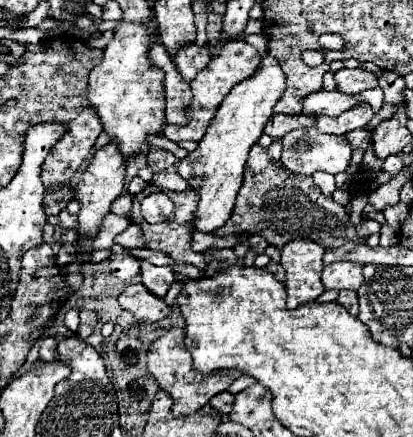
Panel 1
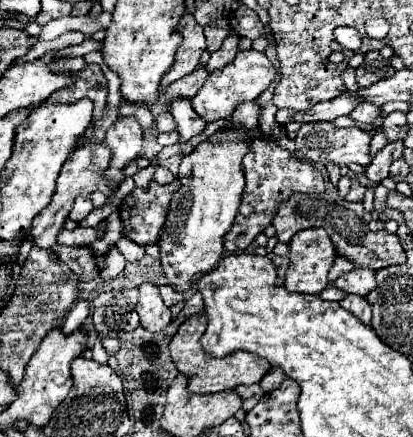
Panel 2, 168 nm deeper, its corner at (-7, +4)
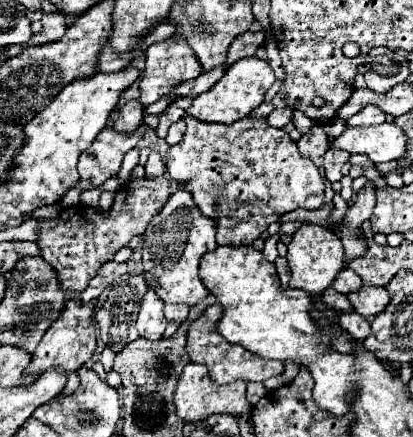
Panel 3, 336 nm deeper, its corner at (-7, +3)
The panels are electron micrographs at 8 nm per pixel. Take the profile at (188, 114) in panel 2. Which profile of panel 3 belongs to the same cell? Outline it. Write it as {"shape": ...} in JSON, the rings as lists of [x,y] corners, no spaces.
{"shape":[[[189,115],[183,121],[187,125],[187,131],[183,139],[167,151],[165,165],[169,175],[177,183],[185,185],[187,191],[191,191],[199,211],[203,211],[203,215],[217,221],[219,245],[235,245],[235,247],[251,245],[283,213],[299,207],[319,209],[323,205],[325,185],[323,185],[323,177],[319,175],[319,169],[311,159],[303,157],[297,151],[297,145],[283,129],[275,129],[267,125],[265,119],[249,119],[249,117],[239,119],[233,125],[199,123],[199,119],[191,119]]]}

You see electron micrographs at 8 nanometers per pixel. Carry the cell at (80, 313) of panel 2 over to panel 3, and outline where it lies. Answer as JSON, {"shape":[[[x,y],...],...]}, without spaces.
{"shape":[[[107,261],[99,273],[89,281],[87,289],[81,293],[81,301],[87,303],[91,299],[95,299],[105,287],[109,287],[115,279],[119,279],[123,273],[127,271],[127,265],[125,263],[115,263],[115,261]]]}

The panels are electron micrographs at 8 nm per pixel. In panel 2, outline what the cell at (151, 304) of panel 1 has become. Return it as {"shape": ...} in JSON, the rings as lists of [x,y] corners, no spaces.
{"shape":[[[141,284],[139,286],[139,302],[135,306],[141,326],[149,332],[159,332],[171,322],[171,312],[163,304],[159,288],[155,284]]]}

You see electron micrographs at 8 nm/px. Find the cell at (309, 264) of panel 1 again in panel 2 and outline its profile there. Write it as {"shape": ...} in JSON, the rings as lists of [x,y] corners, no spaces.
{"shape":[[[307,228],[289,240],[289,268],[285,274],[285,288],[301,294],[321,294],[329,280],[327,274],[335,262],[335,246],[323,228]]]}

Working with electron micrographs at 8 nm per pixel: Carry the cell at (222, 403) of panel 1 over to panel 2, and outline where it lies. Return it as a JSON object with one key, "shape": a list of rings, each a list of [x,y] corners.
{"shape":[[[251,384],[251,386],[237,386],[235,388],[239,392],[239,396],[243,398],[243,410],[251,410],[261,398],[263,398],[263,390],[259,384]]]}

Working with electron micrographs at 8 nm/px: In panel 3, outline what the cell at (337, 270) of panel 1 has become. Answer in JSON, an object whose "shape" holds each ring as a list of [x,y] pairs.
{"shape":[[[363,285],[361,289],[347,293],[347,297],[349,297],[353,309],[357,313],[365,315],[367,319],[381,313],[389,303],[389,293],[383,287],[367,287],[367,285]]]}

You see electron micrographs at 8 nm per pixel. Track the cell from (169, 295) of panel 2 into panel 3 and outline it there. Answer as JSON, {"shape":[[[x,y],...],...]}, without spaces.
{"shape":[[[167,305],[165,307],[165,317],[169,321],[175,321],[175,323],[183,323],[187,319],[187,313],[189,313],[189,307],[187,305]]]}

